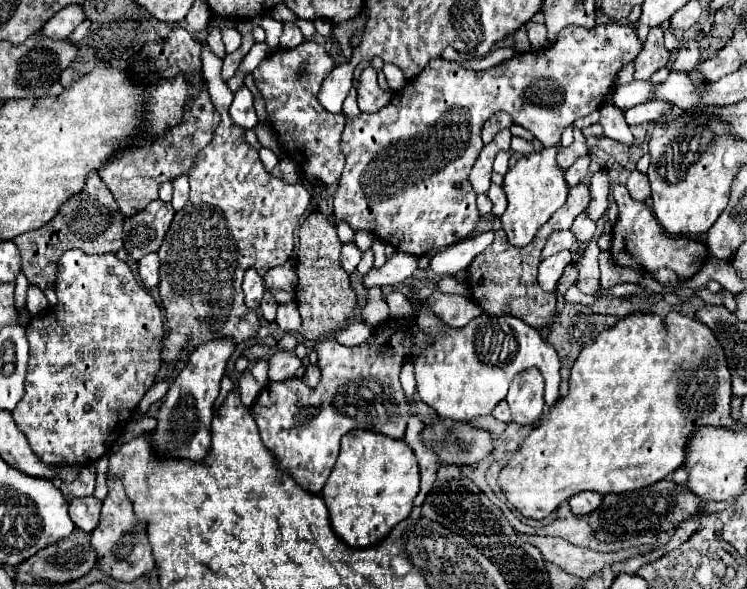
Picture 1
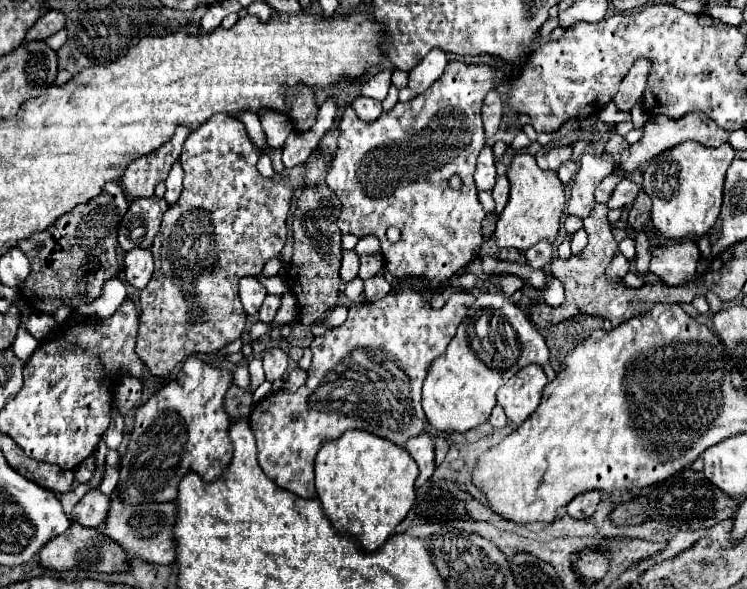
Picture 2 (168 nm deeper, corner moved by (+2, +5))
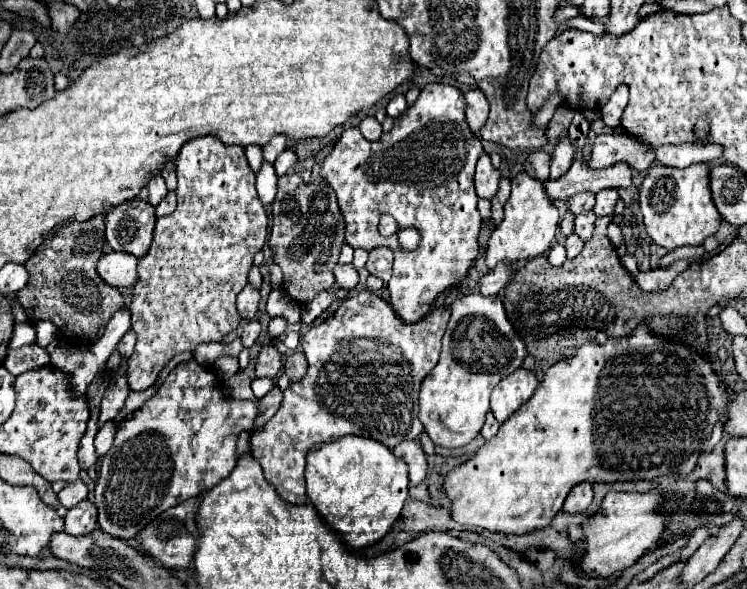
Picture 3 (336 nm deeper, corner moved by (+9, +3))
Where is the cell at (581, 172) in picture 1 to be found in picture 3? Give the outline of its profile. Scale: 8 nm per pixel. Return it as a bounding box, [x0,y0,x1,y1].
[550,141,574,179]

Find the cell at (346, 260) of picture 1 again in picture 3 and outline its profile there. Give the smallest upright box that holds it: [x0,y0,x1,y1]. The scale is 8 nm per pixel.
[334,265,358,291]

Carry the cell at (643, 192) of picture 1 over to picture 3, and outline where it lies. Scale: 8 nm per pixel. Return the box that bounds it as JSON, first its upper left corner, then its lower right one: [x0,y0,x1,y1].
[592,189,618,215]

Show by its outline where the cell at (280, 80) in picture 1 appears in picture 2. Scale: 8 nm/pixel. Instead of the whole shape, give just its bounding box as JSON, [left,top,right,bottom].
[287,85,319,133]

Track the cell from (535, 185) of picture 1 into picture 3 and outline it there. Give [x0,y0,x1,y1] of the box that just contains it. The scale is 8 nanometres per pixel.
[486,173,558,269]

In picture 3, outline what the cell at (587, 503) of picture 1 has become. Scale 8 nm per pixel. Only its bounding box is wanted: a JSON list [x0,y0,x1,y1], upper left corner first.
[564,481,592,513]

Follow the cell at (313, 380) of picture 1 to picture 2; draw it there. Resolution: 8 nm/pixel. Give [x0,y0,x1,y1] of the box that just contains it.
[283,367,307,391]

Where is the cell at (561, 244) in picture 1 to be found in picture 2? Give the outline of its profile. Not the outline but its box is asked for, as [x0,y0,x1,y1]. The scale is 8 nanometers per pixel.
[525,241,555,269]

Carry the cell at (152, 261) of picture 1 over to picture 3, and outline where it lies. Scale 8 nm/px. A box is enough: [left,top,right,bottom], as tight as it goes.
[96,253,138,289]

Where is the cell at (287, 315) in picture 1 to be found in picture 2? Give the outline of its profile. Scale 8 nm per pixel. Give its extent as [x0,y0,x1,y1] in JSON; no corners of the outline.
[263,275,287,295]

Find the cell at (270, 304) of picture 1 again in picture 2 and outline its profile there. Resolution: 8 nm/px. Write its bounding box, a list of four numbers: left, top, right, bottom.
[259,295,281,323]

